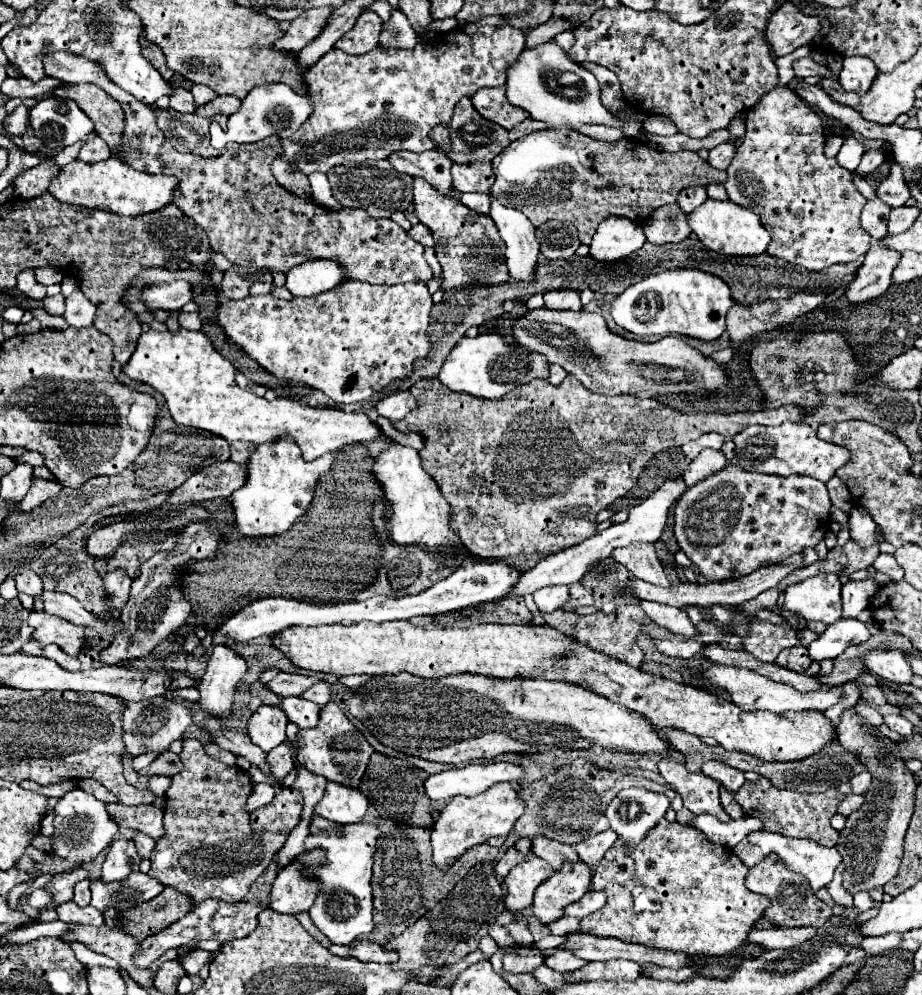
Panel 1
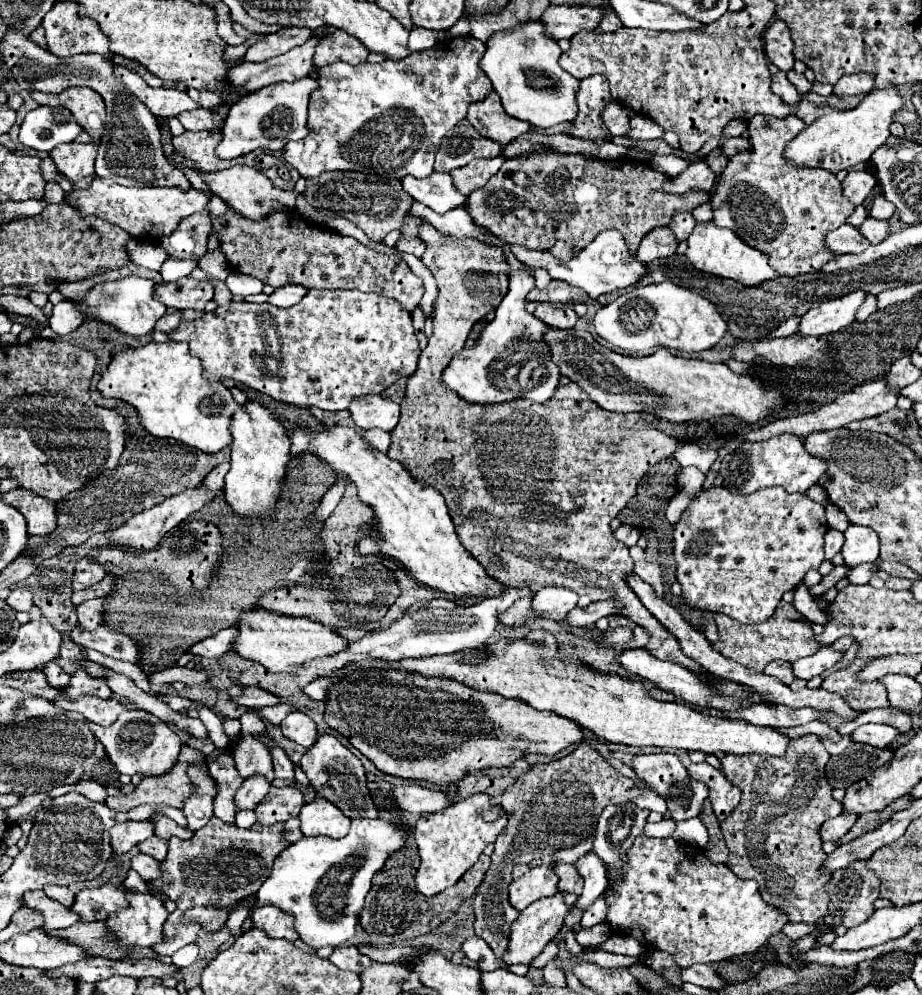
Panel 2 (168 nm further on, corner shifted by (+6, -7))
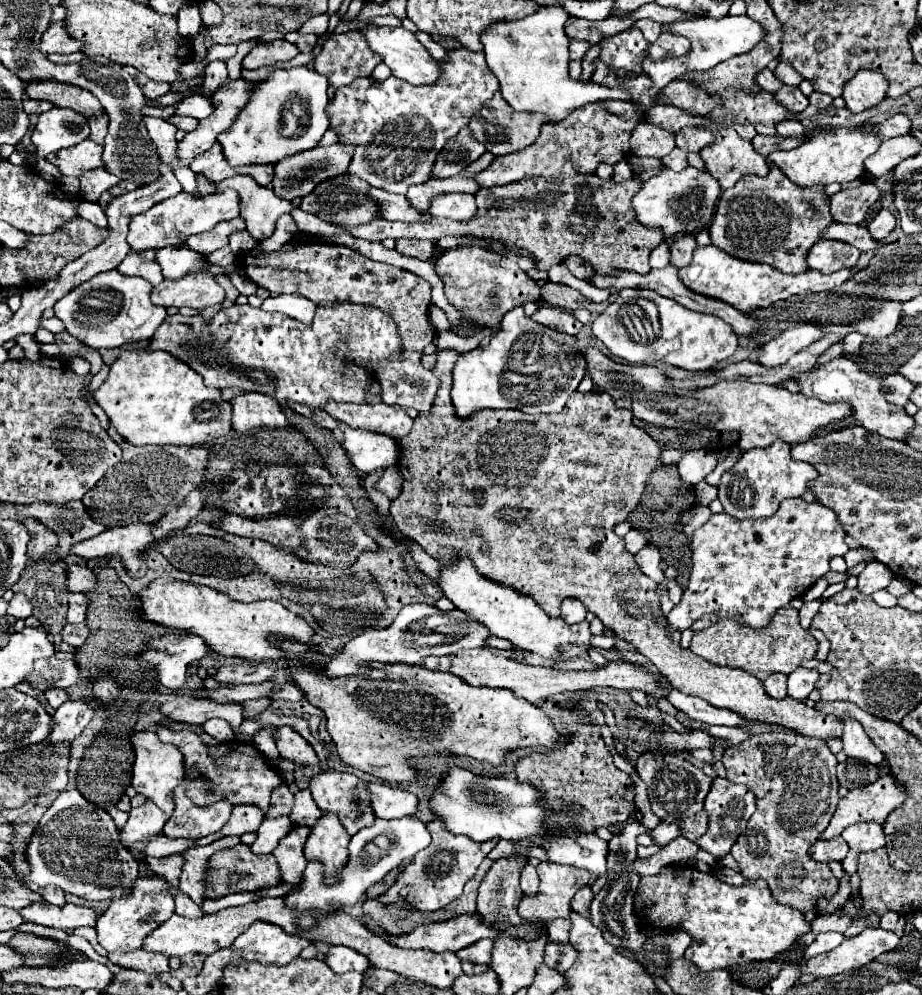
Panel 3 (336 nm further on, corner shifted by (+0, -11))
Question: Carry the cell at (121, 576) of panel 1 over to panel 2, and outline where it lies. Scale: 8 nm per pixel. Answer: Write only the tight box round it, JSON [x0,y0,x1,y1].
[77,599,103,629]

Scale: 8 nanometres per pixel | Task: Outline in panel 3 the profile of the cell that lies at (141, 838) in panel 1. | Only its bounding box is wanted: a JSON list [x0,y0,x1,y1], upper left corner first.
[169,885,203,917]

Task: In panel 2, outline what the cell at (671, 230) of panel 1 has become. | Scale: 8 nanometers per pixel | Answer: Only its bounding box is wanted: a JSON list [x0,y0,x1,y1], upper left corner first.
[637,227,677,263]

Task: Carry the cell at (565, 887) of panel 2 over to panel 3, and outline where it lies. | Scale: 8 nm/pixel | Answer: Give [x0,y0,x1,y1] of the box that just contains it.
[571,887,593,917]

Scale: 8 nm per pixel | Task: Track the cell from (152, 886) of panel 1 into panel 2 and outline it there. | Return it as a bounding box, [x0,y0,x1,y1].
[69,885,129,921]

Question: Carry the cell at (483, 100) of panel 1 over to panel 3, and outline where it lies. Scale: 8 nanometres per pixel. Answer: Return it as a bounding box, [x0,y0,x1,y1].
[469,93,547,155]

